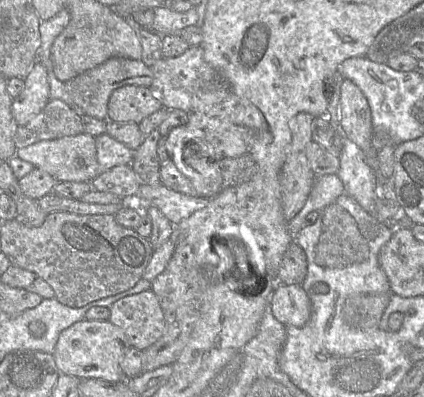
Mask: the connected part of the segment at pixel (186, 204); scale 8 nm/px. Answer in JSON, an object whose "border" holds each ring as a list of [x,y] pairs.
{"border":[[[141,183],[135,199],[131,201],[135,205],[157,207],[172,224],[176,225],[195,211],[206,207],[210,199],[188,196],[169,189],[161,183],[156,185]]]}

